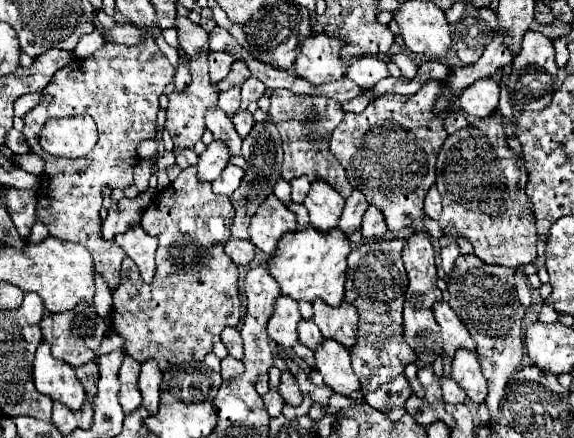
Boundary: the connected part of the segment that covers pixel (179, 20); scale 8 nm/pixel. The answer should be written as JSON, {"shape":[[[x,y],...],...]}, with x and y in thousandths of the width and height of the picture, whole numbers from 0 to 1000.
{"shape":[[[307,37],[307,50],[303,50],[303,64],[310,73],[310,96],[314,105],[324,114],[324,123],[331,132],[341,132],[348,110],[362,100],[362,78],[359,68],[348,59],[348,55],[338,55],[331,41],[324,37]]]}

